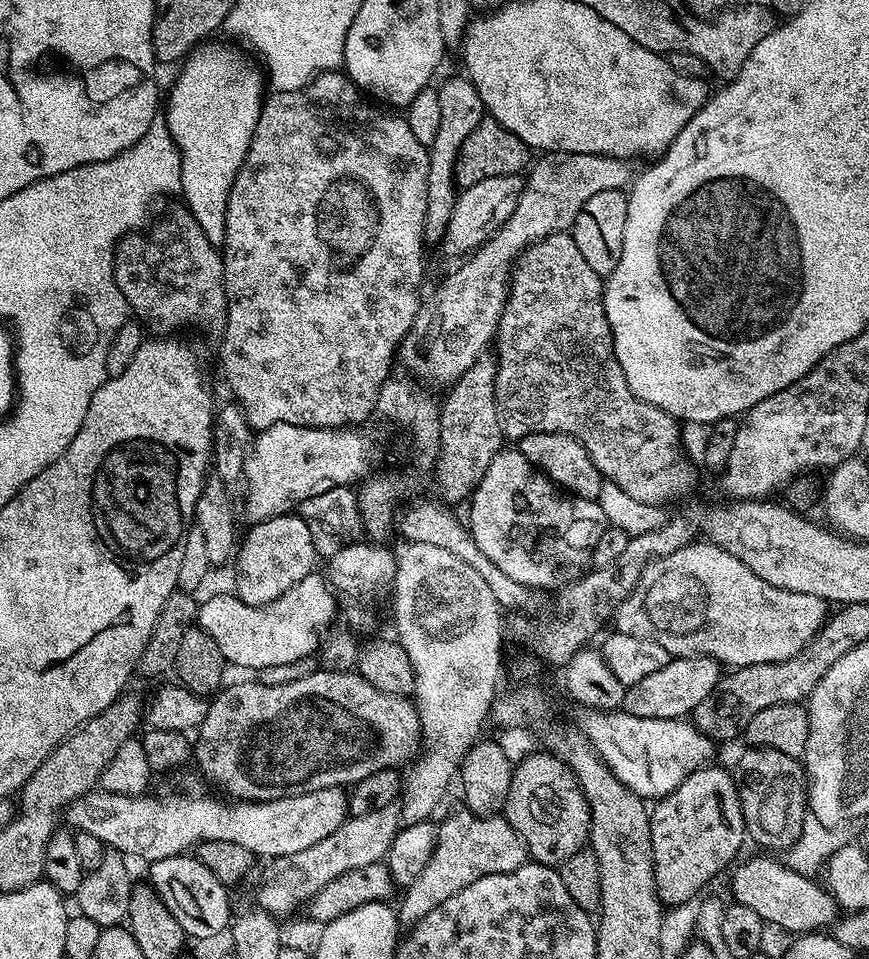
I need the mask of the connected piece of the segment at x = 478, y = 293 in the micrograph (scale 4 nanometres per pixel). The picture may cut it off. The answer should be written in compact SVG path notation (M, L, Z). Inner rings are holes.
M566 152L544 154L539 158L541 160L537 164L535 161L527 173L526 187L518 200L518 206L514 208L514 214L510 214L504 225L491 233L488 239L461 263L465 263L461 268L453 270L448 278L448 285L429 304L428 301L421 303L412 329L404 335L404 342L398 349L401 357L404 355L414 367L421 368L430 379L437 380L438 383L444 384L443 386L455 384L458 378L462 378L462 374L466 374L466 370L470 370L470 366L474 366L477 360L487 353L484 352L487 348L489 351L504 304L508 301L510 277L518 257L538 241L556 232L568 232L575 224L582 206L590 198L594 198L594 194L602 190L623 189L629 183L628 168L624 165L627 163L618 156Z

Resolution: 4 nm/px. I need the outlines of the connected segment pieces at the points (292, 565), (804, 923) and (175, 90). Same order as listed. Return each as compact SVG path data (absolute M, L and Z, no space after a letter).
M296 515L271 516L269 520L253 523L252 533L245 540L243 537L238 552L240 577L236 580L235 588L242 602L255 608L272 604L313 571L314 532L310 524Z
M772 860L746 861L732 876L731 899L742 906L750 906L750 910L762 917L765 924L777 924L793 934L816 934L831 929L838 919L838 905L832 895L819 883L816 885L815 879L801 876L791 867L788 868L783 868Z
M204 42L199 45L183 61L180 73L168 92L168 105L163 105L162 120L168 126L168 133L180 151L180 187L184 192L187 211L202 226L204 233L212 239L212 243L220 246L224 242L224 223L228 209L228 195L234 186L234 178L238 178L238 170L242 170L242 162L250 150L250 142L254 138L254 130L258 126L260 109L266 99L266 80L259 72L248 66L230 48L220 44Z

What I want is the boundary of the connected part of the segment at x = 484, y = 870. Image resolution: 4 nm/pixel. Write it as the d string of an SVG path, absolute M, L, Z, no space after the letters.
M461 810L452 812L439 822L436 843L432 856L426 862L419 878L407 889L398 912L408 922L422 919L446 898L458 894L478 878L490 874L506 874L518 870L526 863L526 849L520 835L509 826L503 815L477 816L473 812Z

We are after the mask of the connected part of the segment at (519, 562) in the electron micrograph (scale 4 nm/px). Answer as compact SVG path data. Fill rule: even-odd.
M501 447L470 497L472 509L466 515L466 524L471 531L470 540L474 548L501 572L501 577L543 590L559 586L560 576L556 572L562 571L579 552L587 553L594 549L609 523L599 500L587 500L561 490L536 467L533 461L520 453L519 447Z

